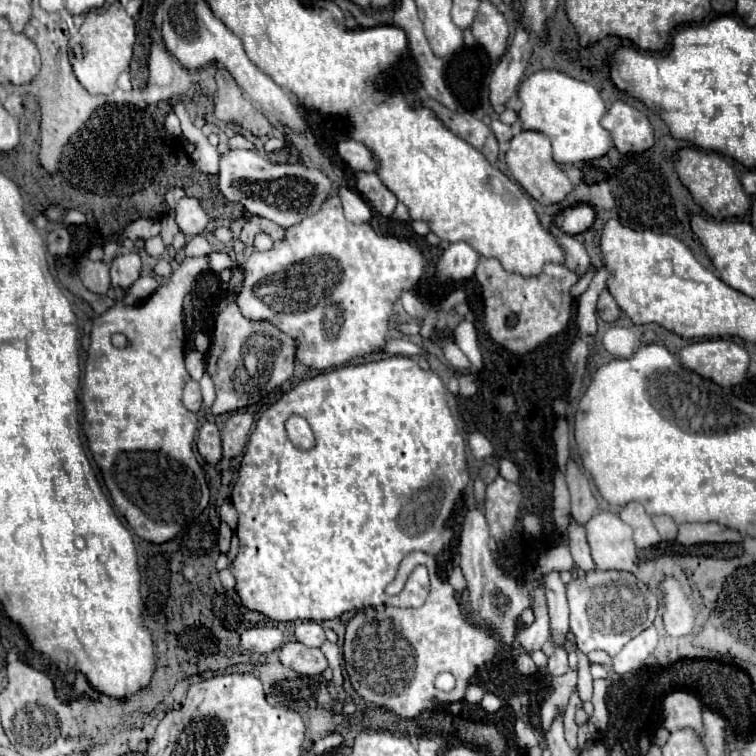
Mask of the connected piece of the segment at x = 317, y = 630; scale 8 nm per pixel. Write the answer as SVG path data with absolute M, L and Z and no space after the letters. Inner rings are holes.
M295 622L295 638L305 646L321 646L325 642L325 634L319 622Z

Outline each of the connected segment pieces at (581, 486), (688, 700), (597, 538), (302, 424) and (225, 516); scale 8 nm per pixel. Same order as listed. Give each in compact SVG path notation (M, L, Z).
M573 460L567 462L565 478L571 492L571 516L577 524L585 524L597 512L597 502L589 488L589 482Z
M675 690L663 698L661 708L661 726L669 732L681 728L693 728L699 736L703 736L703 722L701 722L701 708L703 704L689 692Z
M613 512L595 514L587 524L587 542L591 546L591 556L599 570L623 570L623 572L637 572L637 550L631 540L631 528Z
M289 416L287 422L285 422L285 428L287 428L287 434L289 434L289 440L297 446L297 448L311 448L315 444L315 438L313 438L313 432L309 428L309 424L301 418L301 416Z
M226 501L220 507L219 516L221 520L226 522L233 533L236 533L238 514L231 502Z

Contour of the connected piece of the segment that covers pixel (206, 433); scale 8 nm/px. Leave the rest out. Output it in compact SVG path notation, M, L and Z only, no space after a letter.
M205 422L199 428L199 440L197 440L197 450L201 458L207 464L217 464L221 460L221 436L215 424Z

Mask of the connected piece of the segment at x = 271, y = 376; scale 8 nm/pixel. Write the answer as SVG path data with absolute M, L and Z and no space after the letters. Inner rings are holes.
M237 302L227 304L217 316L211 352L207 358L207 372L213 378L217 390L217 398L211 406L213 414L233 412L255 404L265 394L289 380L293 376L295 350L295 340L275 328L275 324L247 320L239 312Z

